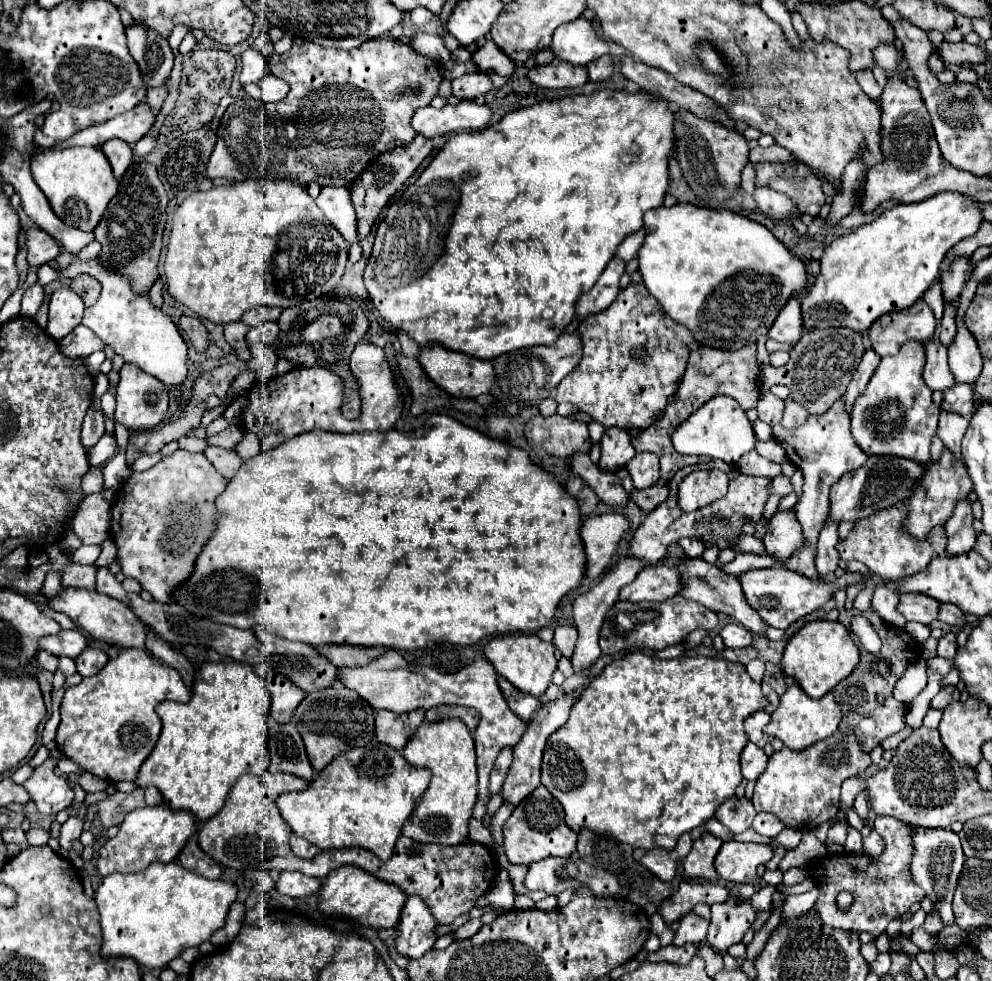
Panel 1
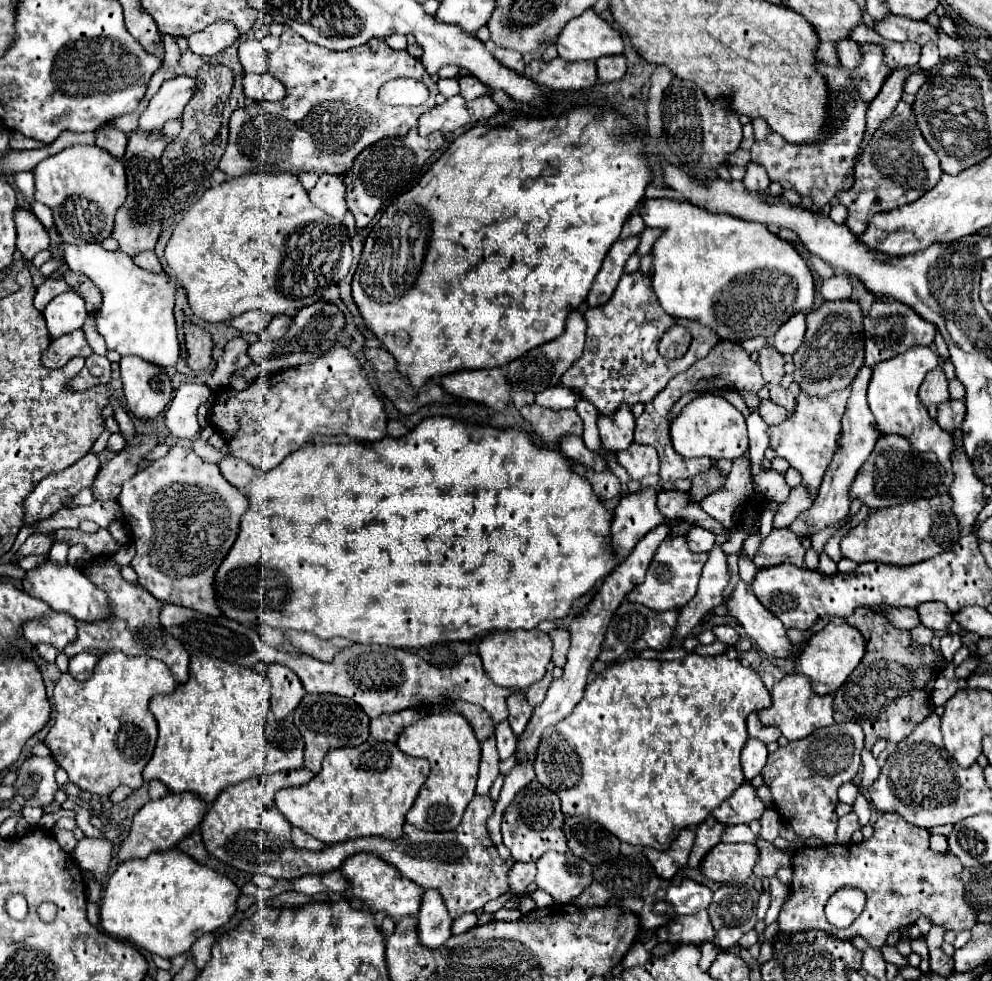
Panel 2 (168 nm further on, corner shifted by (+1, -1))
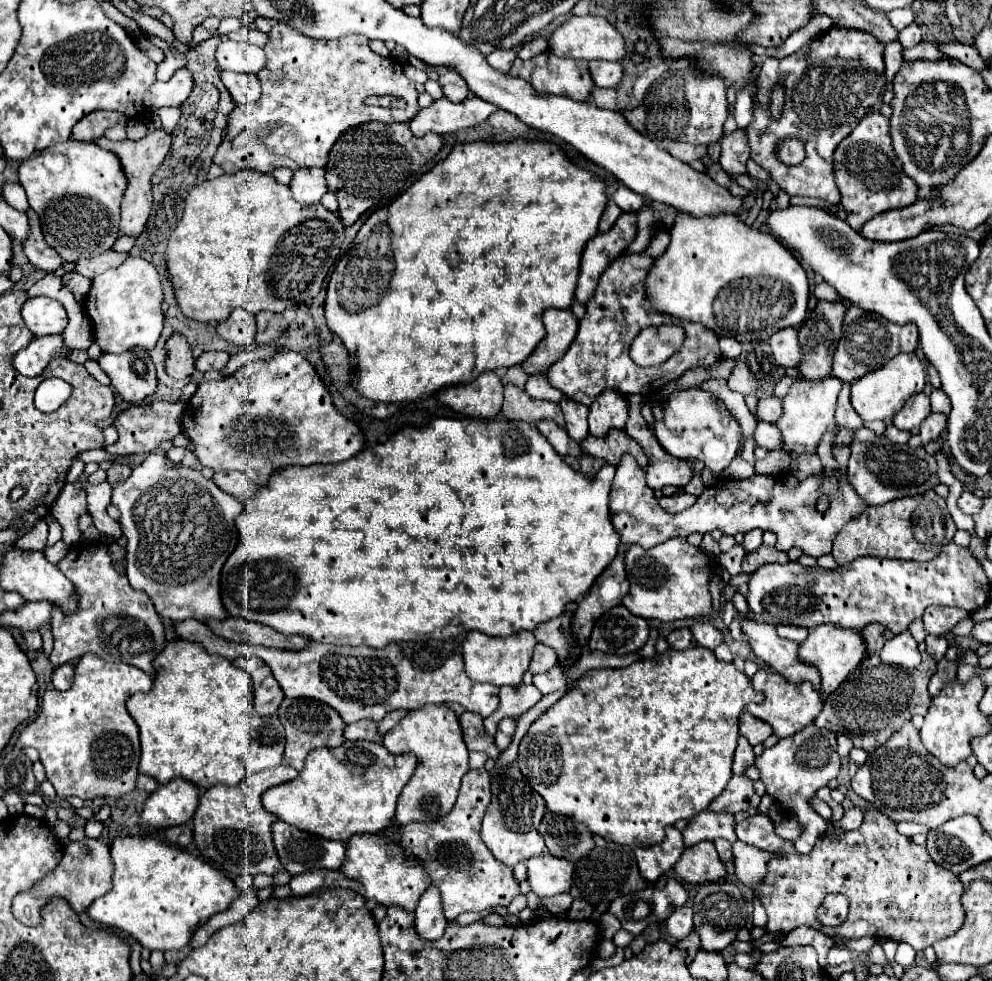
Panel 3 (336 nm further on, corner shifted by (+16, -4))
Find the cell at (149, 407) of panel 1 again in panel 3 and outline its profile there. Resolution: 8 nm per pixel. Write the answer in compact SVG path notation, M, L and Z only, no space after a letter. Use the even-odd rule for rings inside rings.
M132 350L124 354L102 354L100 368L108 374L110 386L128 404L142 404L156 390L156 370L150 354Z

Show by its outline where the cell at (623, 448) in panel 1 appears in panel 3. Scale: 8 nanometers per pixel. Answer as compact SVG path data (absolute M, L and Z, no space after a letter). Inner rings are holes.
M608 390L600 394L590 406L590 416L588 416L590 436L604 438L612 428L622 430L626 418L628 418L628 404L624 396L614 390Z

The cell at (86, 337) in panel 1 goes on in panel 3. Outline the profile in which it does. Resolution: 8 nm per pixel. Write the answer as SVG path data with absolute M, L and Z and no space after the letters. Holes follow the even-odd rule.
M44 336L32 338L32 342L14 356L14 368L22 376L40 376L50 360L68 356L68 348L64 348L62 336Z

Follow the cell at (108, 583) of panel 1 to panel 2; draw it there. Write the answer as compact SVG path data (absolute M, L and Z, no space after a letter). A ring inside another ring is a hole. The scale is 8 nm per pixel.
M97 555L91 557L81 565L81 571L109 597L111 605L111 619L109 621L99 621L99 623L83 623L77 621L77 637L71 641L63 651L69 657L75 657L77 653L97 649L99 651L109 651L109 649L119 649L125 655L149 655L159 661L163 661L169 671L173 673L177 683L185 683L189 675L189 653L185 651L183 643L175 637L171 637L159 623L159 611L163 603L155 599L147 589L143 589L139 583L129 583L121 577L121 567L113 561L109 555Z

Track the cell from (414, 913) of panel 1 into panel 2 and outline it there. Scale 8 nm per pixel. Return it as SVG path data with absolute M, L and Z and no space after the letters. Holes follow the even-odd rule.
M431 889L423 895L417 919L419 919L419 941L425 947L437 949L451 937L453 919L447 913L441 893Z

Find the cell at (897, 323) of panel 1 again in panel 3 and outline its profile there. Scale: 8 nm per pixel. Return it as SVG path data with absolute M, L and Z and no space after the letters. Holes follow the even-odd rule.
M850 306L846 310L842 332L844 334L836 346L836 354L832 362L832 376L844 382L854 382L856 378L862 378L866 372L882 368L890 358L894 358L900 352L914 352L918 344L918 328L914 324L898 326L888 320L882 320L878 314L864 312L858 306Z

